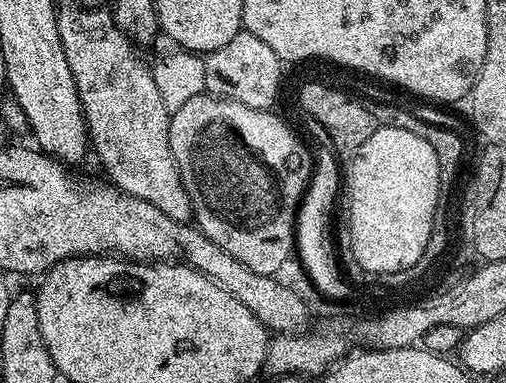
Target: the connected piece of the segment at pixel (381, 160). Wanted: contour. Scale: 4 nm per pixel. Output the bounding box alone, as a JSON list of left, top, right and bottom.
[344,126,444,277]

